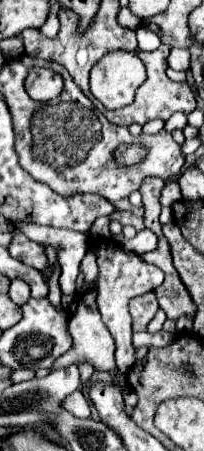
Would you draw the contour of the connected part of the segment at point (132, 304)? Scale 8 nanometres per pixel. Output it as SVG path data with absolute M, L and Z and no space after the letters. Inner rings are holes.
M143 294L143 296L129 300L129 312L133 316L133 330L135 332L147 328L147 322L153 318L155 308L157 308L155 294Z

